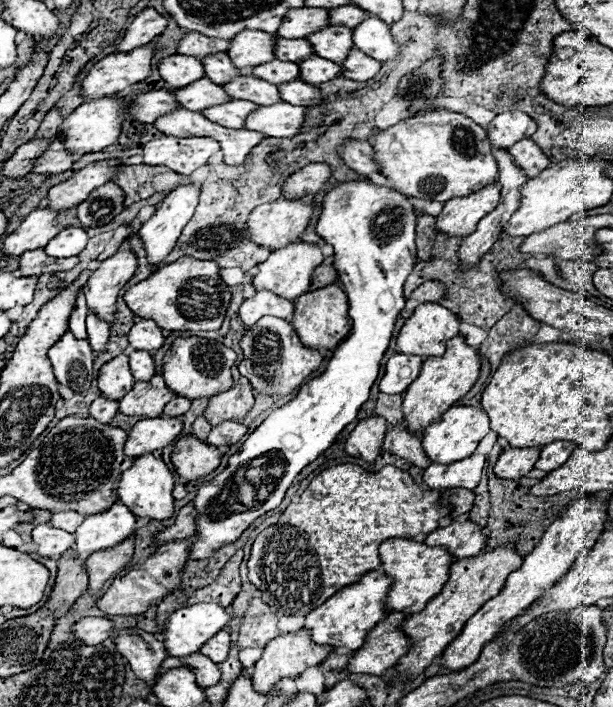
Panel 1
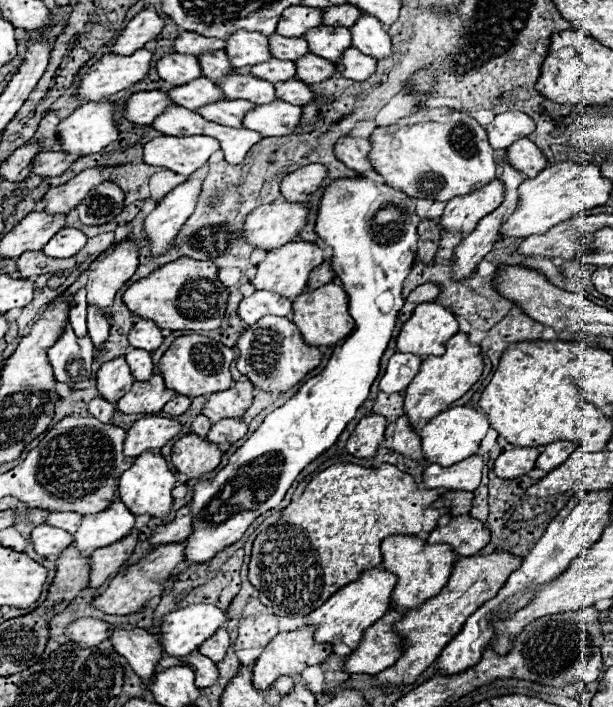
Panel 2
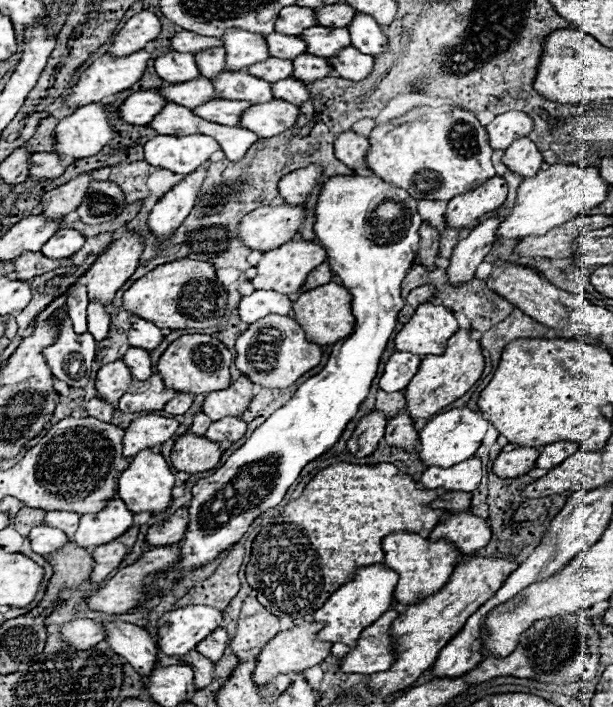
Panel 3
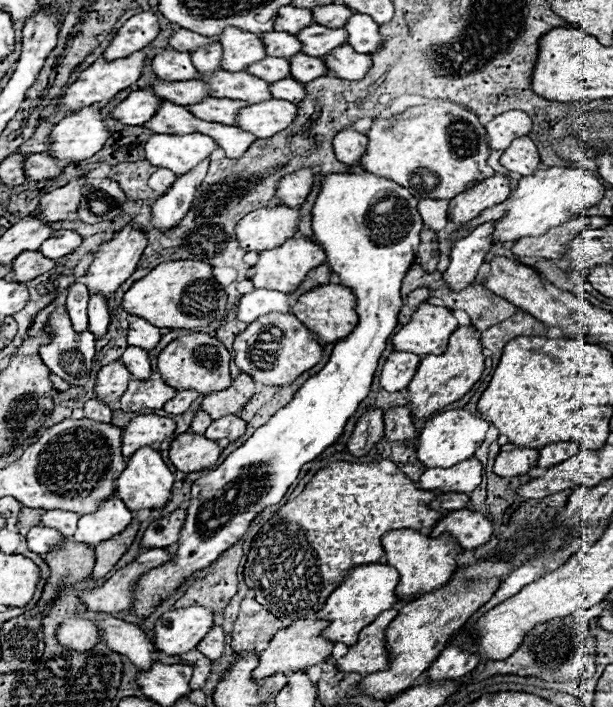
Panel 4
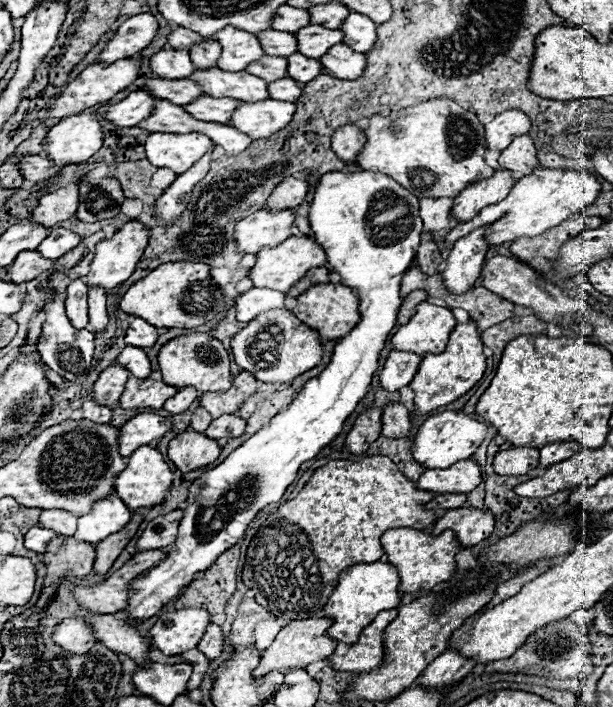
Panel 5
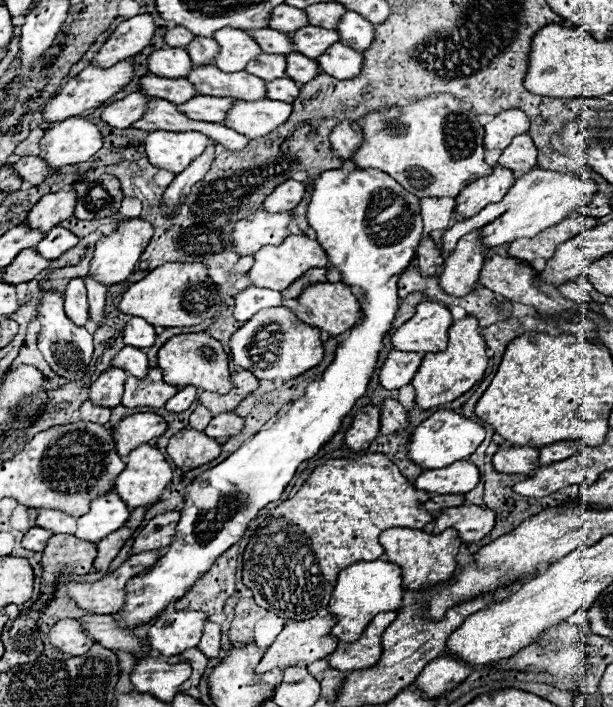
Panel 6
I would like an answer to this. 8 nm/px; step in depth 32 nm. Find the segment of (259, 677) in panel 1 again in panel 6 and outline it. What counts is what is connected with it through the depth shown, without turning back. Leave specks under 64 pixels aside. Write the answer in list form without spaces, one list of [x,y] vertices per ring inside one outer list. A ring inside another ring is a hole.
[[[326,614],[326,616],[314,616],[314,618],[308,618],[308,620],[290,620],[284,630],[278,634],[276,642],[266,650],[266,654],[262,656],[256,672],[258,674],[264,674],[272,668],[288,668],[288,666],[308,666],[310,662],[314,660],[320,660],[324,658],[326,654],[330,654],[336,646],[338,646],[338,638],[330,634],[330,630],[334,628],[336,624],[336,616],[334,614]]]

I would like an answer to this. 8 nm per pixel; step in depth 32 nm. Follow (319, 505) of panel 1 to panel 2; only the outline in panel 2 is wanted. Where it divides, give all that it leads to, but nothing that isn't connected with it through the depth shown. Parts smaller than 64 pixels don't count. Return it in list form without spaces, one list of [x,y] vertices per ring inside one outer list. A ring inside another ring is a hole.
[[[334,464],[316,474],[302,496],[282,510],[278,522],[270,524],[256,536],[248,564],[248,580],[258,590],[260,602],[276,616],[308,616],[320,608],[330,594],[354,582],[362,570],[382,564],[380,544],[384,538],[392,534],[432,532],[444,514],[444,510],[432,508],[436,498],[438,490],[420,488],[410,474],[400,472],[392,464],[382,464],[380,468]]]

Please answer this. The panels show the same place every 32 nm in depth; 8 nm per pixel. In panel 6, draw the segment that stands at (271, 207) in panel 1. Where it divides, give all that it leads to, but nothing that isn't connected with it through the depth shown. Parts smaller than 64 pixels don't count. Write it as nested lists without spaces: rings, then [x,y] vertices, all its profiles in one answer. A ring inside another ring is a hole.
[[[258,210],[252,216],[238,220],[232,230],[234,250],[240,256],[252,256],[266,244],[280,244],[290,234],[290,230],[286,228],[290,220],[290,212],[268,214],[264,210]]]

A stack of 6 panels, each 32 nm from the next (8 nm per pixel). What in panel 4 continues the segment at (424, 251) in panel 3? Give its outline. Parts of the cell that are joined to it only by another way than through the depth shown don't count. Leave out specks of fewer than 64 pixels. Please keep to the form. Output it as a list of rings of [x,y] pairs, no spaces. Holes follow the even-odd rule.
[[[422,230],[420,232],[422,242],[418,246],[416,262],[426,270],[426,272],[436,272],[436,264],[440,260],[440,250],[438,250],[438,240],[434,230]]]

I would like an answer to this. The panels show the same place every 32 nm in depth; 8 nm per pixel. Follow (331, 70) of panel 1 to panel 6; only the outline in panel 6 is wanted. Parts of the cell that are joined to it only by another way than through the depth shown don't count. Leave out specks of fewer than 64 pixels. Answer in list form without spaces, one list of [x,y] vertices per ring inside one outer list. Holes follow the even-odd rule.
[[[292,52],[286,56],[286,76],[292,78],[298,84],[310,82],[314,76],[318,76],[318,62],[306,60],[306,56],[298,56],[298,52]]]

